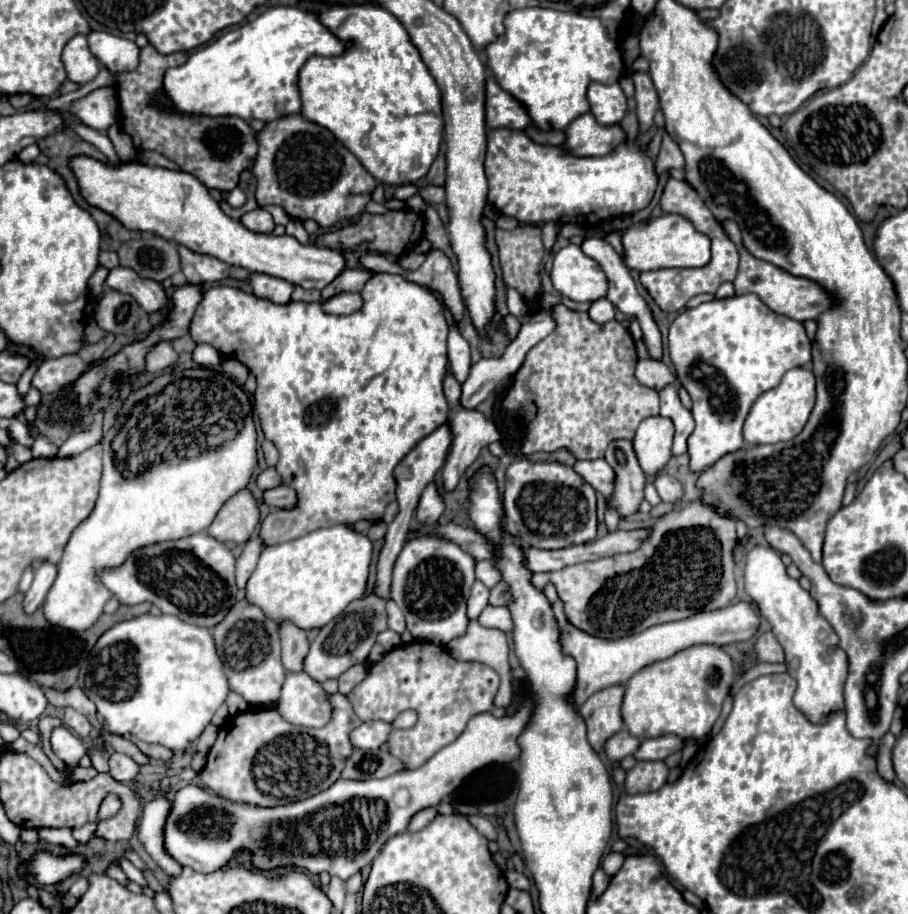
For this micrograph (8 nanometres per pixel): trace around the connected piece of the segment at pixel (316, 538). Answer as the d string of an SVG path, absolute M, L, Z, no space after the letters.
M348 525L316 529L316 531L306 533L304 537L292 539L292 541L268 545L262 551L258 565L246 585L248 601L258 605L266 613L266 617L270 617L276 623L280 623L282 619L290 619L292 623L296 623L302 629L324 627L336 615L340 615L348 607L348 603L352 603L364 595L370 561L372 561L372 541L366 535L356 533Z

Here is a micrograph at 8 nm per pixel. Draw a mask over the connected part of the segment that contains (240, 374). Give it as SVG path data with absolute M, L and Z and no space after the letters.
M228 359L228 361L222 363L222 369L224 369L224 373L228 373L230 377L234 377L238 385L244 385L244 381L246 381L246 377L248 377L248 369L246 369L240 361Z

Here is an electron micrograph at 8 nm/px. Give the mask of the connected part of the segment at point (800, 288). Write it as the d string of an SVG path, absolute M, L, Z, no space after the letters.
M724 221L724 231L726 235L734 241L734 245L738 247L740 253L740 267L738 267L738 275L734 279L734 287L736 287L736 295L744 295L744 293L754 293L762 299L762 303L766 307L770 307L772 311L776 311L778 315L786 315L790 319L796 321L806 321L806 319L816 319L822 311L826 311L832 305L832 297L814 281L804 279L804 277L794 277L788 275L784 269L772 265L772 263L764 263L760 259L756 259L754 255L750 255L744 245L742 245L742 237L740 237L740 229L734 221Z

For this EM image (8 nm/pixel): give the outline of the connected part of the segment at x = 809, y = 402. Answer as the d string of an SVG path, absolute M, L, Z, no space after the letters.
M802 367L786 371L780 385L762 393L750 407L742 429L744 441L748 445L760 445L760 443L780 443L780 441L794 439L810 417L810 411L814 407L814 395L816 391L814 391L812 371Z

